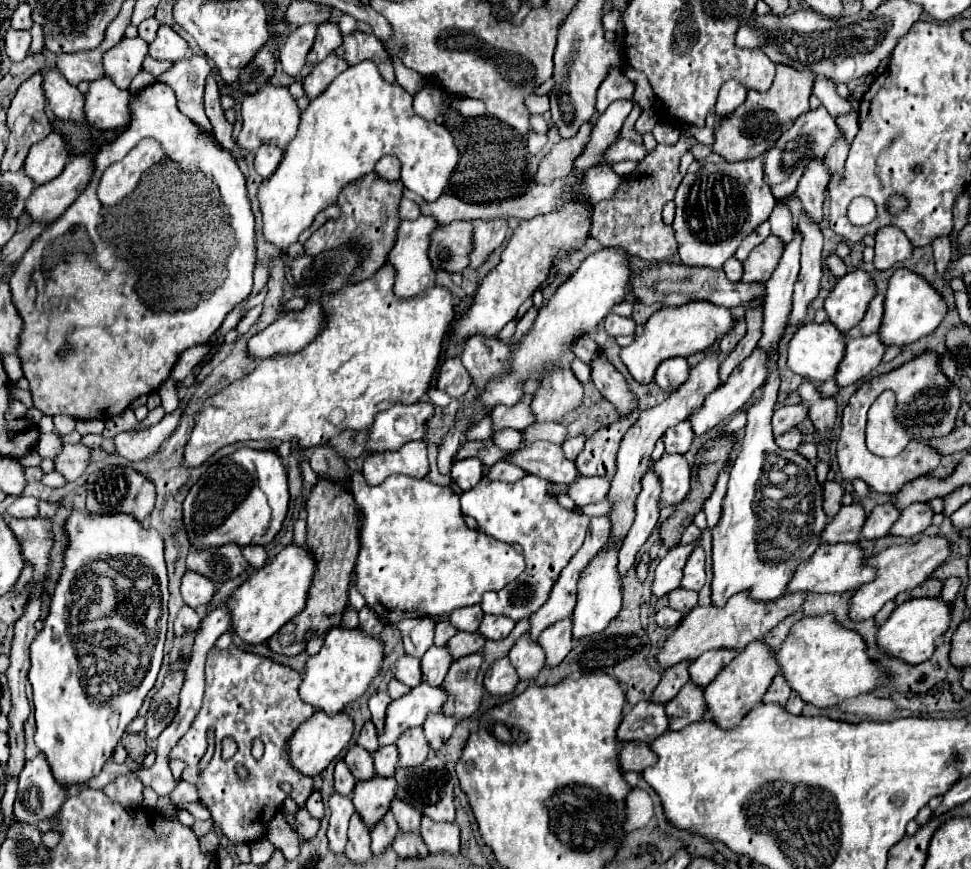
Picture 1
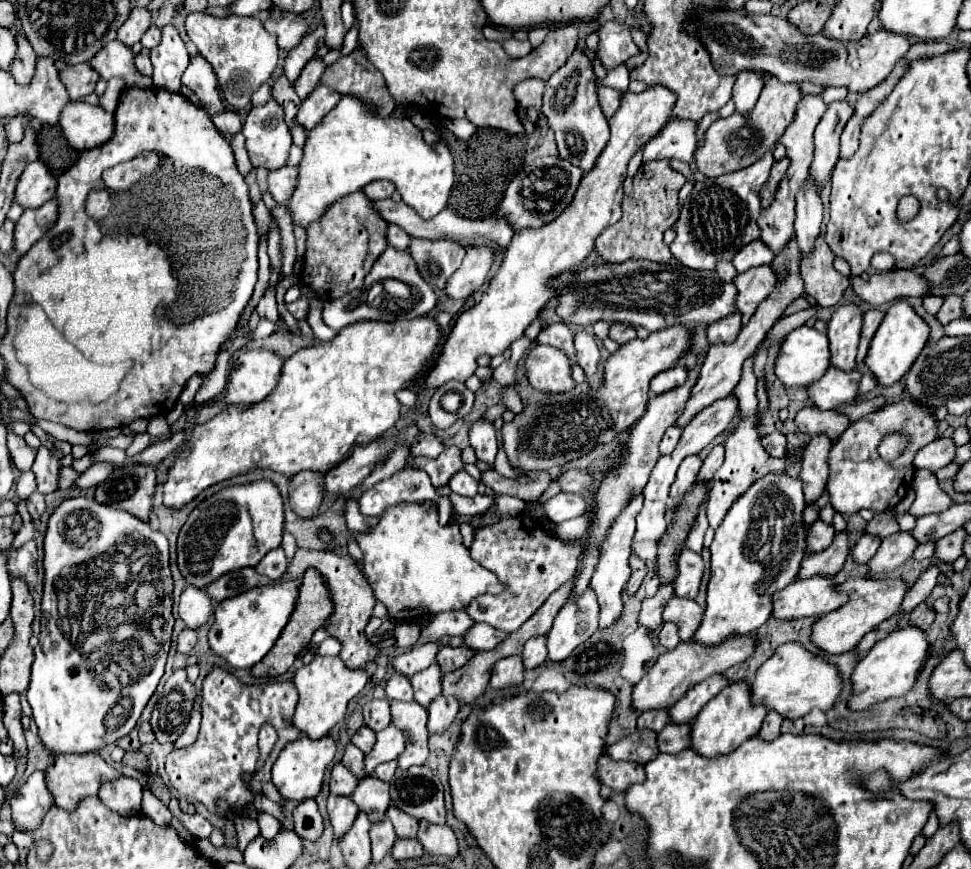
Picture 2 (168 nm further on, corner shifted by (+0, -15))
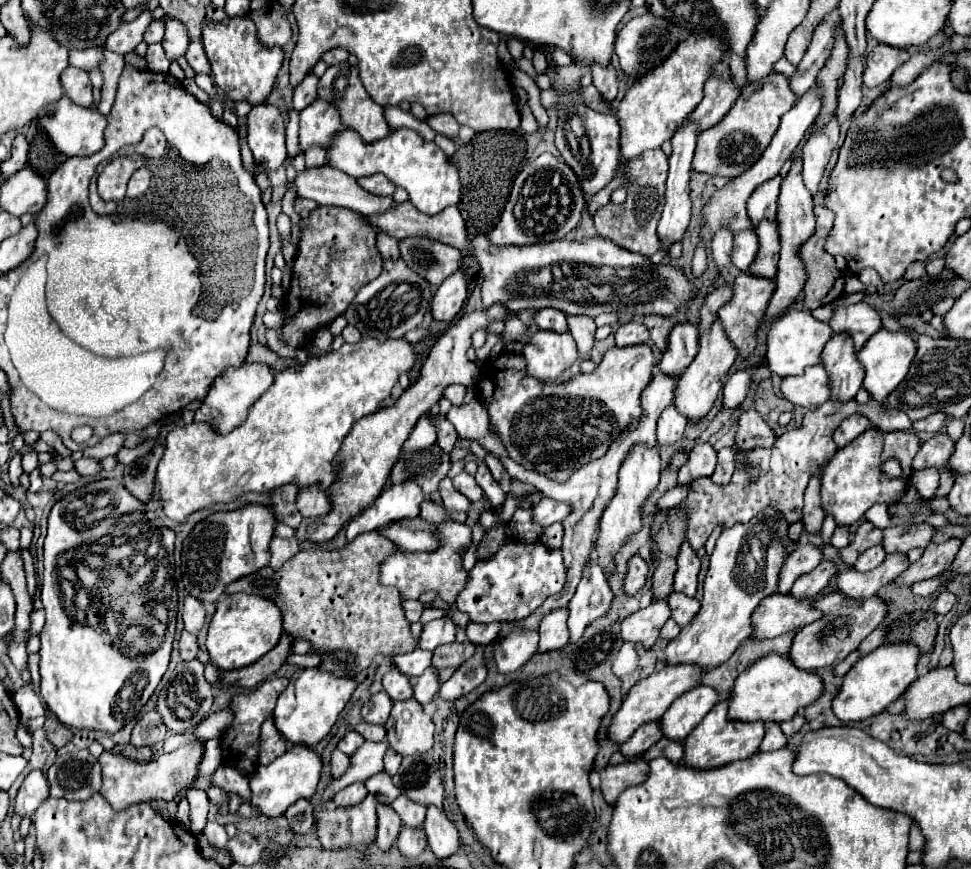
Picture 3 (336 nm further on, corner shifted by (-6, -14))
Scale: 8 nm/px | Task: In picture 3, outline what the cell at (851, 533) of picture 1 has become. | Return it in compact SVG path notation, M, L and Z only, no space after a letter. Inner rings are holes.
M822 562L822 564L818 564L812 572L802 574L802 576L794 582L790 594L792 594L794 598L800 598L800 600L814 598L816 594L820 594L820 592L828 586L830 578L834 578L834 576L836 576L836 566L834 566L832 562Z

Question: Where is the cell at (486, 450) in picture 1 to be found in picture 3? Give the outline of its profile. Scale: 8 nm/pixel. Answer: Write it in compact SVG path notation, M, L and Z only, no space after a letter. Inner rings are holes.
M436 444L416 452L404 452L394 464L390 474L390 484L400 484L406 480L418 482L424 496L436 492L438 482L450 470L450 456L442 452Z

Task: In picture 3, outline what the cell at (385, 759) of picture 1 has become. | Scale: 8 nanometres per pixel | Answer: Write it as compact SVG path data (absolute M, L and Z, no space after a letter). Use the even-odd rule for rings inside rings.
M388 748L386 754L384 754L384 772L388 772L388 774L396 774L400 762L402 762L402 756L400 756L398 752L394 752L392 748Z

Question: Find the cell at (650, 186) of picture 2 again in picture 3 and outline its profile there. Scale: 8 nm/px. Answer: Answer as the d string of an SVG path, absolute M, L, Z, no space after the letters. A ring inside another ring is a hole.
M656 148L656 150L646 150L640 154L640 158L632 158L622 166L624 176L630 178L626 184L628 196L624 204L614 204L608 202L606 206L598 208L594 216L594 226L600 236L614 240L618 246L638 252L644 256L656 254L660 250L660 238L656 232L662 208L664 208L664 192L666 192L666 176L668 176L668 156Z

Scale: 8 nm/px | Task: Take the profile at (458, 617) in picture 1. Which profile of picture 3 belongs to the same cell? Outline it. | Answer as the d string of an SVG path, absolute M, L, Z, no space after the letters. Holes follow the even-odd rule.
M444 616L444 618L438 618L438 620L432 620L424 626L422 634L420 634L420 642L418 646L422 650L434 650L438 648L440 644L448 644L448 642L454 642L454 636L456 636L456 624Z

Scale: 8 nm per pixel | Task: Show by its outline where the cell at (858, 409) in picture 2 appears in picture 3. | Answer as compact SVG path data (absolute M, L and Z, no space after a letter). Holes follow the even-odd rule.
M830 400L818 406L816 410L806 412L802 426L794 430L786 430L780 436L776 436L776 442L772 448L744 450L744 458L748 466L760 466L760 478L756 478L756 482L748 482L748 474L744 474L744 468L740 466L736 466L736 472L728 482L728 486L714 486L710 478L696 478L688 482L688 494L680 502L680 508L684 510L684 516L686 516L686 540L692 544L692 550L702 548L716 526L722 524L724 528L730 528L740 522L742 524L750 522L756 514L766 510L766 506L780 510L780 514L788 524L798 522L802 518L804 490L808 486L808 480L814 474L818 474L836 454L838 446L832 434L836 432L836 426L840 426L840 422L852 414L868 416L884 432L912 430L912 420L904 412L884 408L874 400L870 400L864 406L860 406L856 400L852 402Z

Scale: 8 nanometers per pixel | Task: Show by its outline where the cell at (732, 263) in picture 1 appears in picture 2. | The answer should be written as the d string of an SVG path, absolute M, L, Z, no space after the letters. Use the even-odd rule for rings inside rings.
M728 261L718 263L716 273L718 273L718 275L720 275L720 279L724 279L726 283L732 283L732 281L734 281L734 277L738 275L738 271L734 269L734 265L732 265L732 263L728 263Z

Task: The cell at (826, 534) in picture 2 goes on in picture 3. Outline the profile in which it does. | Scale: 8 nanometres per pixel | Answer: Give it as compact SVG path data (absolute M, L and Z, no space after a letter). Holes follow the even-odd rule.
M810 544L806 546L798 546L784 562L784 570L780 572L780 586L778 592L780 594L788 594L790 588L794 586L796 578L802 576L804 572L812 572L812 568L820 562L822 552Z

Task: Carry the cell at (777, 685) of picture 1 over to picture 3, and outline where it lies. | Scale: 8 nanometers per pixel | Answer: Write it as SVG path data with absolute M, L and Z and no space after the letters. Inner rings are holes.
M766 722L766 734L764 734L764 740L760 744L760 750L762 752L772 752L772 750L780 750L786 746L786 736L784 732L780 730L780 724L778 722Z

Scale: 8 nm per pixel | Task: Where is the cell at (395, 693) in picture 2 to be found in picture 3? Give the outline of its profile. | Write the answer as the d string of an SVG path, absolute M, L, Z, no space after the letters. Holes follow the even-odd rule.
M390 670L388 674L384 674L382 678L382 686L386 690L386 694L392 700L410 700L412 698L412 686L410 680L400 672L400 670Z

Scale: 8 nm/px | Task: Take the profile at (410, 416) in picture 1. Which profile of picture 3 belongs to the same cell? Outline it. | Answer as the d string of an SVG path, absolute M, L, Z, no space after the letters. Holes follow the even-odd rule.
M310 486L300 490L298 498L296 498L296 506L298 512L304 518L316 518L316 516L326 516L330 502L328 502L328 492L320 490L318 486Z

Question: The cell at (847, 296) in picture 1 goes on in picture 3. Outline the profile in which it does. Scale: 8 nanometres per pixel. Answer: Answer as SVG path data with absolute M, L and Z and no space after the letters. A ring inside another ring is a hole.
M834 334L822 352L822 366L830 376L832 398L838 402L854 400L862 388L864 368L856 358L852 338L848 334Z

